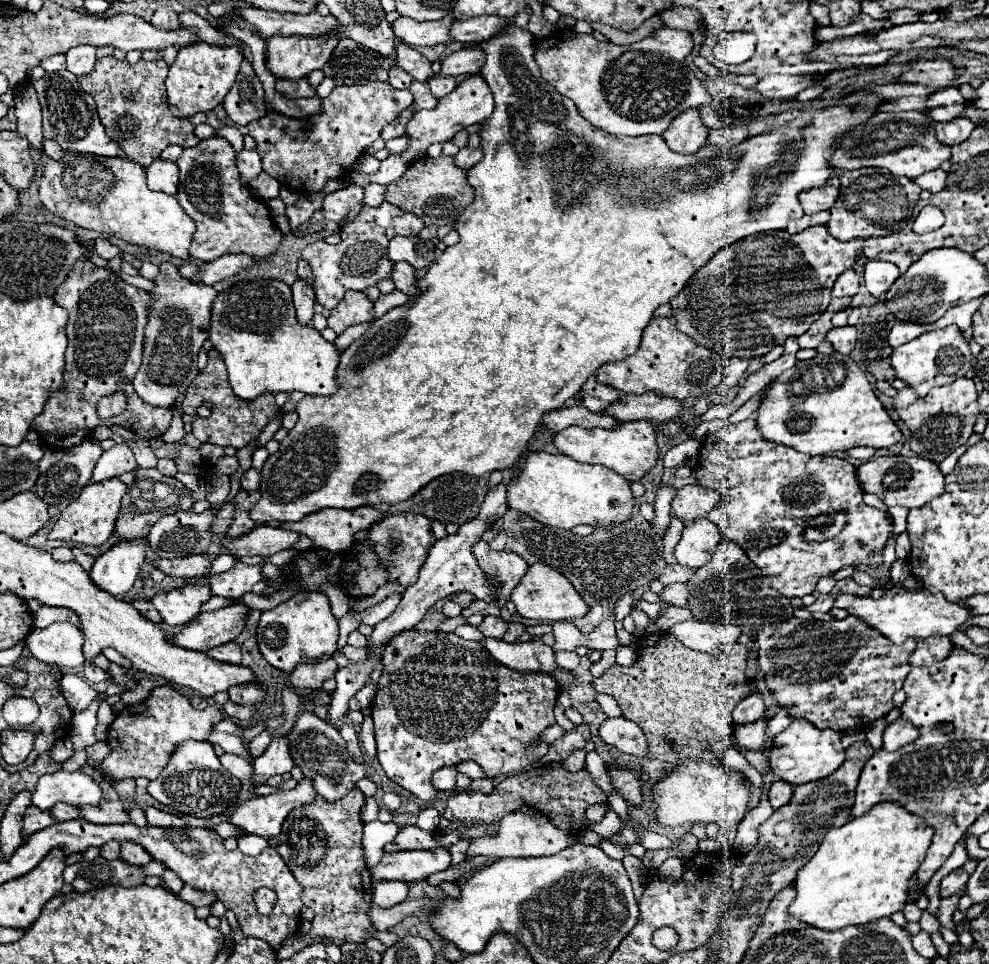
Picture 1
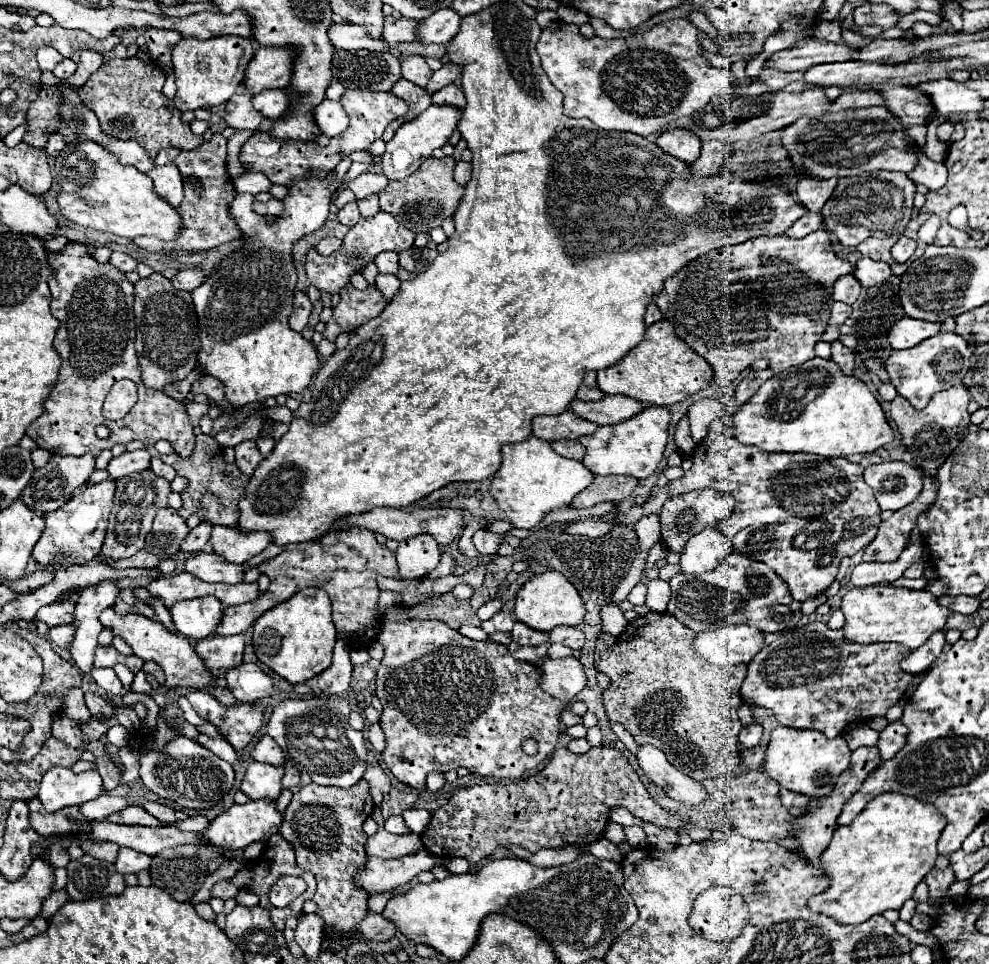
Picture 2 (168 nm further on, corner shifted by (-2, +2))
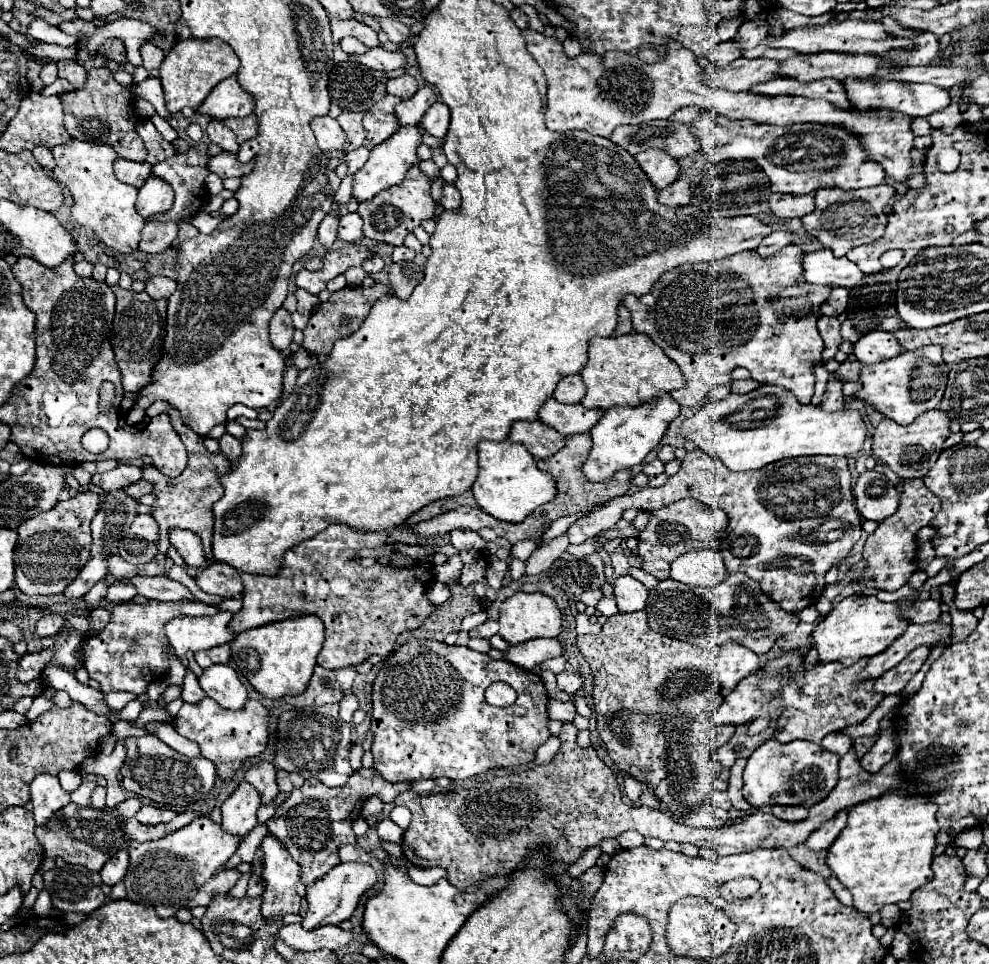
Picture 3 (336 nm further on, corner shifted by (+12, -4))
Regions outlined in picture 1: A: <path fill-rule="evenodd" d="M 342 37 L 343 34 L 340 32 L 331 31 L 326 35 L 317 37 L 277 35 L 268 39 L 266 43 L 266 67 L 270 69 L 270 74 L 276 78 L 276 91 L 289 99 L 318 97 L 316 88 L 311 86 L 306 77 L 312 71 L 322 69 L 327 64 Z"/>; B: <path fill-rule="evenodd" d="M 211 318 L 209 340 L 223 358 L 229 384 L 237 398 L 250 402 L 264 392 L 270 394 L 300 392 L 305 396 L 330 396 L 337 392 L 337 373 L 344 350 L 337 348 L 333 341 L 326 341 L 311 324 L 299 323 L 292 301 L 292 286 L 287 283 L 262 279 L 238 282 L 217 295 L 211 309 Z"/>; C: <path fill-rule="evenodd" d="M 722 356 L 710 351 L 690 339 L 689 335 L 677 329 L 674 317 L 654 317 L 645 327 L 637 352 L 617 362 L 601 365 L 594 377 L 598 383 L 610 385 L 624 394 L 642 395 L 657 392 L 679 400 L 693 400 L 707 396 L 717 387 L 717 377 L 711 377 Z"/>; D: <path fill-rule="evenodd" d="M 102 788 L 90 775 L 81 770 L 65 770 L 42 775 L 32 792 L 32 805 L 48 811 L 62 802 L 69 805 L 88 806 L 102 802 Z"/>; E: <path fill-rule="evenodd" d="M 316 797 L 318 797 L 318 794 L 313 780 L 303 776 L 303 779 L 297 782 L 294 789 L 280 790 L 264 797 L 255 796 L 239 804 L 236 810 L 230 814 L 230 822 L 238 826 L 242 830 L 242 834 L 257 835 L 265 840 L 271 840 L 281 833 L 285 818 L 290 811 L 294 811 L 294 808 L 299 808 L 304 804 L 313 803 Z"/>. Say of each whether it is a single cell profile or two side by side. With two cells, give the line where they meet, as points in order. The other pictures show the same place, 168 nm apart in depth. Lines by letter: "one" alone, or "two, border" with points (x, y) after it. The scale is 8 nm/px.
A: two, border (276, 78), (291, 79), (305, 78)
B: one
C: one
D: one
E: one

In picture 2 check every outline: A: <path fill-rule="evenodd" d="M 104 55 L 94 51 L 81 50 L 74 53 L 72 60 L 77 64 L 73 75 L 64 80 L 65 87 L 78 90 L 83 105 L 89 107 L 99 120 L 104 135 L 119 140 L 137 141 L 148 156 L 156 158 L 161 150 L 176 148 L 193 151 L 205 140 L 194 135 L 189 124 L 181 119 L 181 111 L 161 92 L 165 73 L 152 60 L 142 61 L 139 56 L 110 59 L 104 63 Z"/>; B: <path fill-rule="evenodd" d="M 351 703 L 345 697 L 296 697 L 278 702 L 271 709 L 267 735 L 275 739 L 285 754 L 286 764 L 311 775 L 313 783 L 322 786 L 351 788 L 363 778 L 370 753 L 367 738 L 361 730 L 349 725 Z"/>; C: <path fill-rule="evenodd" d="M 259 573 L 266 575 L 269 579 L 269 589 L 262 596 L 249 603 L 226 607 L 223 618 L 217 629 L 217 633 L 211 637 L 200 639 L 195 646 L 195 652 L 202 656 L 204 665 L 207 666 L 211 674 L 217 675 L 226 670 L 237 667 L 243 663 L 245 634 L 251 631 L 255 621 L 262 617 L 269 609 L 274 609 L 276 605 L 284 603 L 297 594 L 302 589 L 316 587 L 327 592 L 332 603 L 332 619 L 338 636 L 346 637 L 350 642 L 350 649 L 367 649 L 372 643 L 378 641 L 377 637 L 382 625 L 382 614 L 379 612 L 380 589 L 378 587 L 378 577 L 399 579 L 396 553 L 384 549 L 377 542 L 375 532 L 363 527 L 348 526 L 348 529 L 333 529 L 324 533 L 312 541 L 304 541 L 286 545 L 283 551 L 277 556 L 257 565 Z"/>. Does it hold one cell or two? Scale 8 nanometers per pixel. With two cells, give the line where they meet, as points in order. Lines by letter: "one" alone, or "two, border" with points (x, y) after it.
A: two, border (104, 63), (89, 76), (77, 89)
B: one
C: two, border (216, 634), (242, 633), (244, 635)

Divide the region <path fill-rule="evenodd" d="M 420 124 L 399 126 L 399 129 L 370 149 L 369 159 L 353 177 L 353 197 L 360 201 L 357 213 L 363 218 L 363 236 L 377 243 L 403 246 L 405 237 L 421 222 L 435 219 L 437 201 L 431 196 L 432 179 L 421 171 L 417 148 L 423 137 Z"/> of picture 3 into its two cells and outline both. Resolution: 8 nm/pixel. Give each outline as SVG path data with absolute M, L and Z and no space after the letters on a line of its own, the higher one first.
M420 124L399 126L399 129L389 139L385 139L383 143L370 149L369 159L353 177L353 197L360 202L367 201L377 195L378 191L389 189L389 187L401 183L408 169L418 164L417 148L422 145L423 132Z
M416 164L408 169L401 183L378 191L373 198L360 202L357 213L363 218L363 236L377 243L403 246L405 237L421 226L421 222L436 218L435 209L439 203L431 196L431 185L432 179Z

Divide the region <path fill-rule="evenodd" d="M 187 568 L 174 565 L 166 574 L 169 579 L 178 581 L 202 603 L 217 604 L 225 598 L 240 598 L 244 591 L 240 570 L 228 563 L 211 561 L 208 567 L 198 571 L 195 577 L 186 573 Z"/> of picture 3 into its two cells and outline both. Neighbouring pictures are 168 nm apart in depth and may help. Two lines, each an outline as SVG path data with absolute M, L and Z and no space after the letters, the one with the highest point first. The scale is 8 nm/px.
M211 561L208 567L196 573L194 579L199 589L211 595L240 598L244 591L240 570L228 563Z
M174 565L166 574L169 579L173 579L173 581L178 581L184 587L190 590L190 593L196 598L195 600L199 600L202 603L207 603L207 605L217 604L222 602L225 598L220 597L219 595L211 595L210 593L205 593L202 589L199 589L199 586L195 583L195 579L189 576L186 573L187 568Z

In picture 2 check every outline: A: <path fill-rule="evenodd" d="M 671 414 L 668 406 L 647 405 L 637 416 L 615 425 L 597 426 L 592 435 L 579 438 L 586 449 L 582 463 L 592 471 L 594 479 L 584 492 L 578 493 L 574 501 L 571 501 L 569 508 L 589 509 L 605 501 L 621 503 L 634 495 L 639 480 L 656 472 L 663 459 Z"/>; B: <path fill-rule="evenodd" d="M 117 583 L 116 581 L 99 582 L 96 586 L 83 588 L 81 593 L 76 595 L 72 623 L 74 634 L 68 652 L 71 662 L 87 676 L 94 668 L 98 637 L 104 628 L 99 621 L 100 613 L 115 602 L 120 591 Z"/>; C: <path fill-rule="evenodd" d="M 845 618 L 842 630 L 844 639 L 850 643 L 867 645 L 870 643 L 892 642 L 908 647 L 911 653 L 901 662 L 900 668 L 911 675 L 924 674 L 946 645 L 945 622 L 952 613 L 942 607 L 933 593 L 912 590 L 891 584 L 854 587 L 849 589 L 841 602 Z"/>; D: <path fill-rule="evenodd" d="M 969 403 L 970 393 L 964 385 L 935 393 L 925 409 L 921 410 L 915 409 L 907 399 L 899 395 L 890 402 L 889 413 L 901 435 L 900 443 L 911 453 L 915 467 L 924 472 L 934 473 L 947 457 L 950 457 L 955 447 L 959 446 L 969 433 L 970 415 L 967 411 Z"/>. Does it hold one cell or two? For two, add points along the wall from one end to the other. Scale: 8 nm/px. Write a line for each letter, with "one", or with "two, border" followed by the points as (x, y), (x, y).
A: two, border (594, 476), (624, 474), (635, 476), (639, 479)
B: one
C: two, border (942, 632), (940, 630), (933, 632), (921, 644), (911, 650)
D: one

